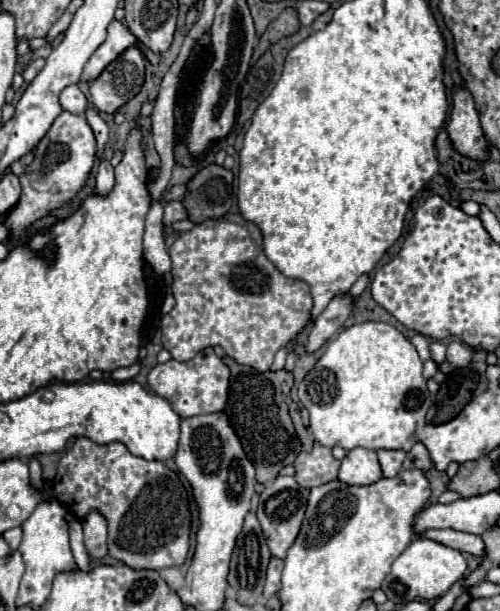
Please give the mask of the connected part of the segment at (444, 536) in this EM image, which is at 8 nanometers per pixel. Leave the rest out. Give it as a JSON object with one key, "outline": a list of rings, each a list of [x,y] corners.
{"outline":[[[426,530],[420,534],[420,538],[436,540],[444,546],[456,548],[460,552],[472,552],[476,556],[484,556],[484,542],[480,536],[458,532],[458,530]]]}

